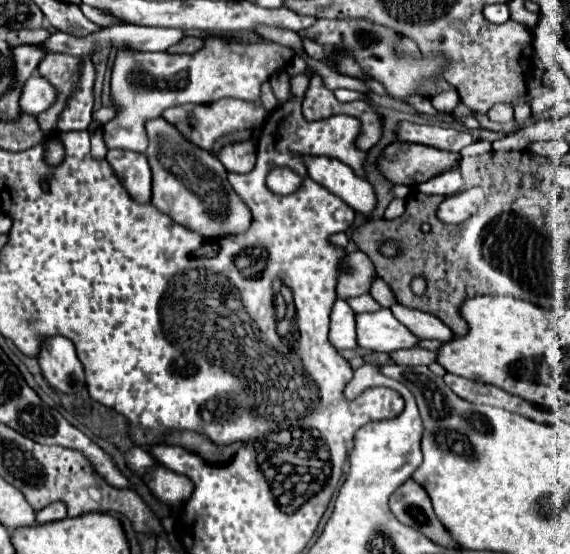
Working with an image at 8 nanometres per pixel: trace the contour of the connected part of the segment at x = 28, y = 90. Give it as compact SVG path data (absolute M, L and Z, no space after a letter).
M32 76L24 84L20 106L24 112L40 114L56 102L56 88L42 76Z

